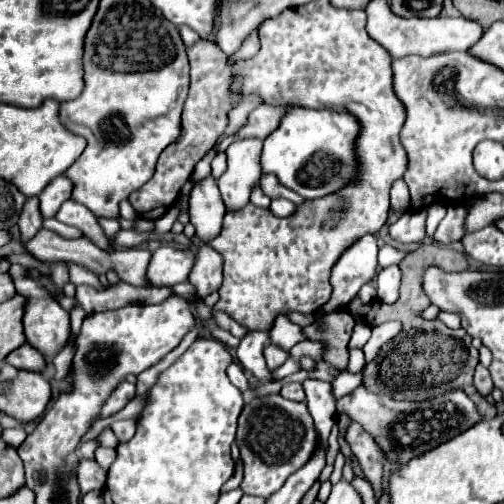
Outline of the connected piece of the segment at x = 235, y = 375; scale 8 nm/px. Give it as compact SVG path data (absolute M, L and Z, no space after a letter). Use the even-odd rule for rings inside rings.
M231 362L229 368L227 368L227 376L229 376L229 380L231 380L241 392L245 392L245 390L249 388L249 384L247 384L247 376L245 376L245 372L243 372L243 368L241 368L239 364Z

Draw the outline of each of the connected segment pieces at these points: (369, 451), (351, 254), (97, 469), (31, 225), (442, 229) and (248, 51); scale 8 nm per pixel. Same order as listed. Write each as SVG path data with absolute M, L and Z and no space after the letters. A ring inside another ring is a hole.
M351 422L347 426L345 442L351 446L355 458L359 460L363 476L371 484L371 488L375 492L375 498L378 501L384 493L383 486L381 486L381 476L383 476L381 466L383 466L385 454L375 446L375 442L371 442L371 436L355 422Z
M365 234L355 244L345 250L335 266L331 268L331 286L333 294L325 302L325 310L337 310L347 306L363 284L367 284L377 272L377 240L373 234Z
M83 458L79 464L79 486L81 486L81 494L87 494L91 490L103 490L105 480L107 480L107 472L97 464L97 460L87 460Z
M31 196L27 198L21 216L19 216L19 230L21 230L21 238L29 240L37 234L37 230L41 228L41 212L39 212L39 198Z
M457 204L447 208L447 216L439 224L435 232L435 240L441 244L453 244L459 242L465 236L465 218L467 218L467 208Z
M255 28L247 38L245 38L245 42L241 44L241 48L231 56L231 64L235 62L235 60L247 60L247 58L253 58L255 54L259 52L259 28Z

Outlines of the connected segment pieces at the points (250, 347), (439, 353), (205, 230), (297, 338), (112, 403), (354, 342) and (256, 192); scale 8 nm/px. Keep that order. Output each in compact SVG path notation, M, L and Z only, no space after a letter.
M253 330L247 332L245 338L241 338L237 346L237 358L239 364L253 376L257 376L261 382L271 380L271 372L263 358L263 348L269 342L269 330Z
M421 244L415 252L411 252L401 264L403 282L401 282L401 298L395 304L387 304L387 318L399 320L405 328L403 332L389 340L381 348L381 366L365 366L363 368L363 384L371 386L377 394L387 394L399 400L427 400L445 390L461 388L481 410L483 418L495 418L495 404L489 404L473 386L473 372L479 364L477 348L471 344L471 336L459 328L451 330L441 320L425 320L421 312L431 304L427 294L423 292L423 274L429 266L437 266L445 272L463 272L469 268L465 254L435 244Z
M207 176L197 182L189 196L189 216L191 224L195 226L195 234L203 242L211 242L221 232L225 212L227 210L217 188L217 180Z
M277 316L275 322L273 322L273 328L271 328L271 342L281 346L283 350L289 350L295 342L301 342L305 340L303 338L303 330L301 326L293 324L287 316Z
M131 382L119 384L119 390L115 390L115 394L111 394L111 398L107 400L107 406L103 406L99 418L113 416L121 408L125 408L133 398L135 398L135 384L131 384Z
M355 324L349 348L363 348L367 344L367 340L369 340L369 334L371 334L371 328L367 328L365 324Z
M257 184L252 190L250 202L256 205L257 207L269 208L271 199L263 193L260 188L260 185Z

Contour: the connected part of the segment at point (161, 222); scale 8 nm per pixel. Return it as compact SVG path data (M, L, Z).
M175 204L175 206L171 206L171 210L163 216L163 218L159 218L159 220L155 220L155 232L167 232L167 230L171 230L171 226L173 226L173 222L177 220L177 216L179 216L179 206Z

